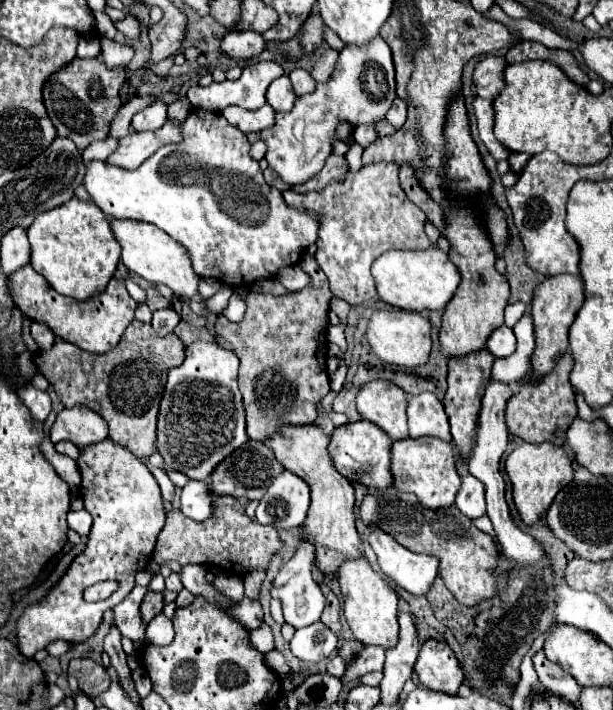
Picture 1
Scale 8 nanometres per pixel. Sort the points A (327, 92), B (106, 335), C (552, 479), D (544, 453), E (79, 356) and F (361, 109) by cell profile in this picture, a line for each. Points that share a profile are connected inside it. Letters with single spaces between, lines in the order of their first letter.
A F
B
C D
E

